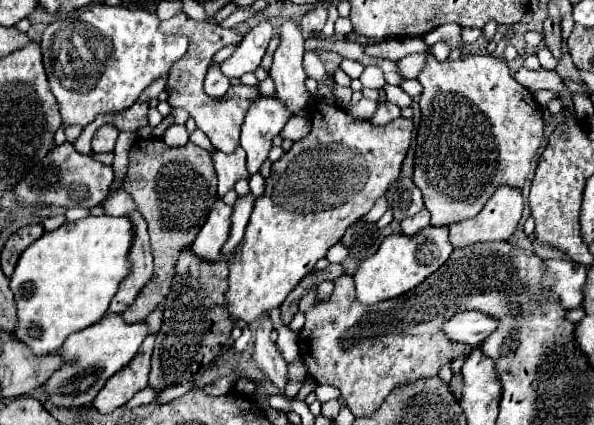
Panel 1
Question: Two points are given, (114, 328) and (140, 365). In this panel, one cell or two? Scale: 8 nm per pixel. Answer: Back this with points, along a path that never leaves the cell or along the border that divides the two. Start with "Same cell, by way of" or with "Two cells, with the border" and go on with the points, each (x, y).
Two cells, with the border (97, 398), (102, 387), (105, 387), (105, 384), (115, 374), (129, 366), (130, 361), (138, 354), (146, 337), (149, 337), (151, 334)

